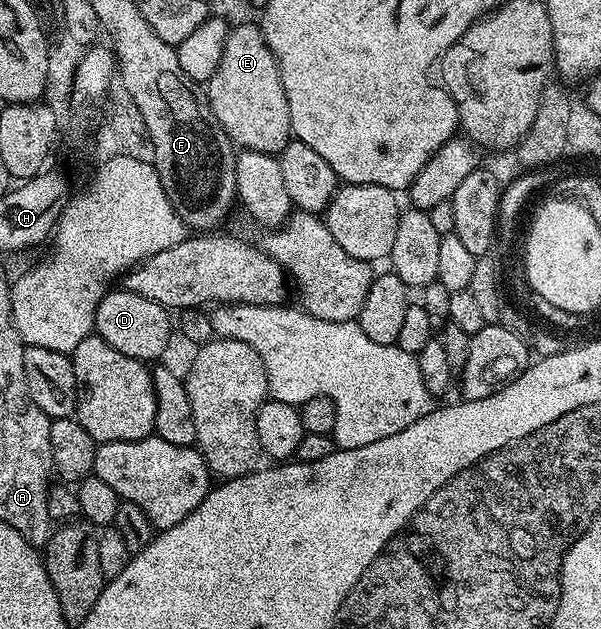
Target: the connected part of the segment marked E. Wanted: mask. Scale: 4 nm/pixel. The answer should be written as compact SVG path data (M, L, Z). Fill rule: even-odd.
M245 22L230 29L223 56L219 56L219 68L215 68L215 76L207 83L207 93L211 112L234 147L274 156L287 148L293 132L287 92L283 92L277 61L271 48L267 48L260 25Z

